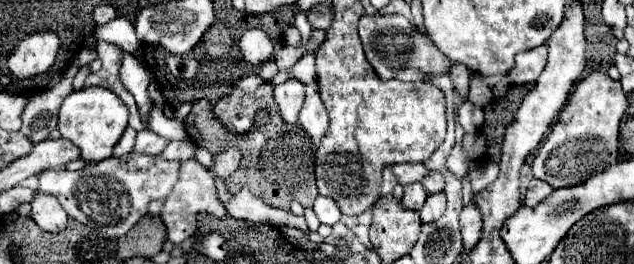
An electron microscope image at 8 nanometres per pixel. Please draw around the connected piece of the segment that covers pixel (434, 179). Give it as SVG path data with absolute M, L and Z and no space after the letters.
M432 171L428 177L424 177L424 179L422 179L422 185L426 187L426 191L428 191L428 193L440 193L440 191L444 191L446 181L444 181L444 175L442 175L442 173Z

